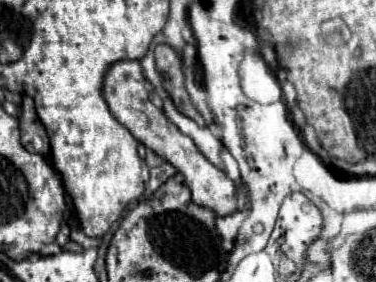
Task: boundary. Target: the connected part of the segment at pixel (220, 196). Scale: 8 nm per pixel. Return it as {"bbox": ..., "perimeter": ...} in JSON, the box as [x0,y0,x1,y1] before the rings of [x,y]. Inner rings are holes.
{"bbox":[103,61,237,217],"perimeter":[[[119,61],[113,63],[105,75],[105,87],[103,87],[105,101],[111,109],[111,113],[117,117],[121,125],[125,125],[133,137],[137,137],[145,147],[153,149],[157,155],[167,159],[185,179],[185,185],[193,193],[193,201],[201,207],[207,207],[215,211],[215,215],[225,217],[237,213],[237,187],[235,183],[215,165],[211,165],[201,151],[195,147],[195,143],[185,137],[167,117],[161,109],[157,109],[149,101],[149,85],[143,75],[139,61]]]}

